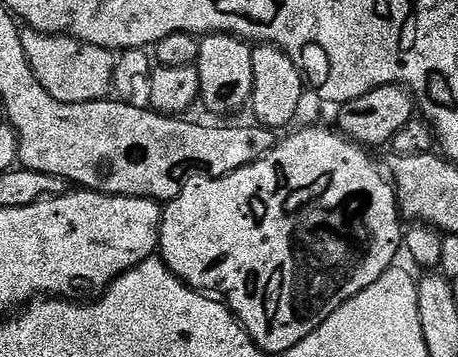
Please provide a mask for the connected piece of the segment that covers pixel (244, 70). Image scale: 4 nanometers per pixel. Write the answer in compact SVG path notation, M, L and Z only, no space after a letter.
M213 33L205 36L200 42L196 70L200 80L199 104L205 105L212 113L217 113L217 118L224 119L227 113L236 113L240 108L247 106L252 100L254 87L254 67L252 66L253 46L242 37L233 37L230 33Z

